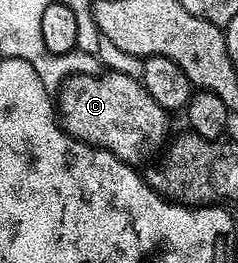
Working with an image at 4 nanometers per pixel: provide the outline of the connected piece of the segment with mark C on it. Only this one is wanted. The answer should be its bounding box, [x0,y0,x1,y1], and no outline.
[60,72,170,164]

